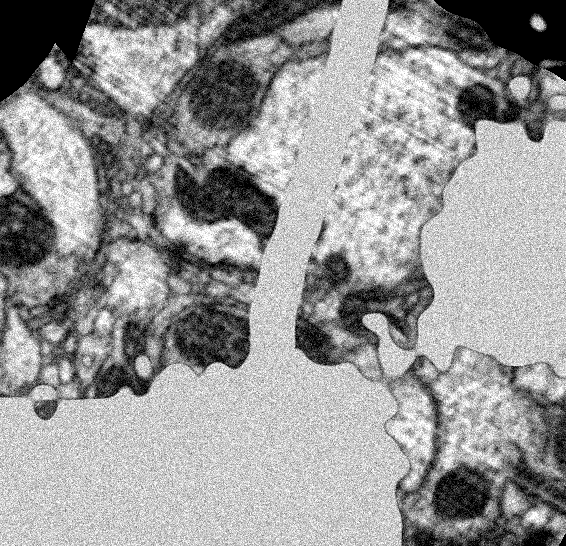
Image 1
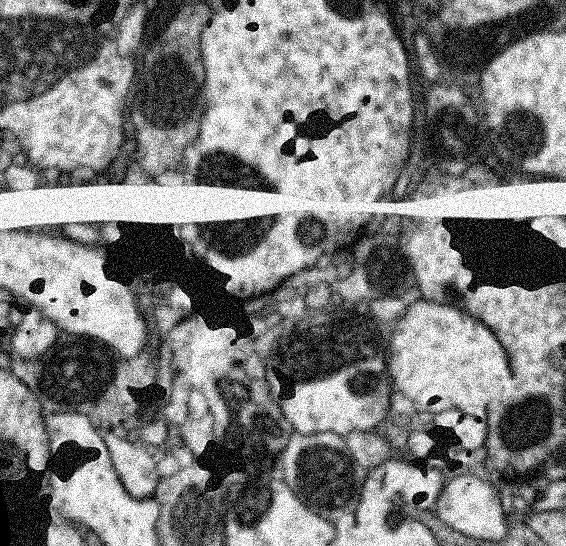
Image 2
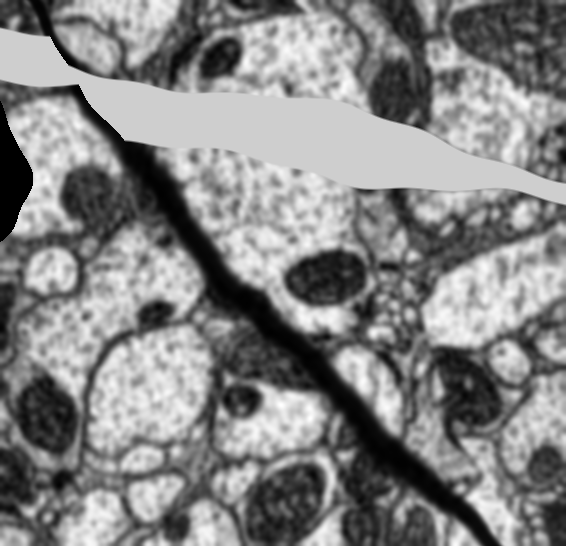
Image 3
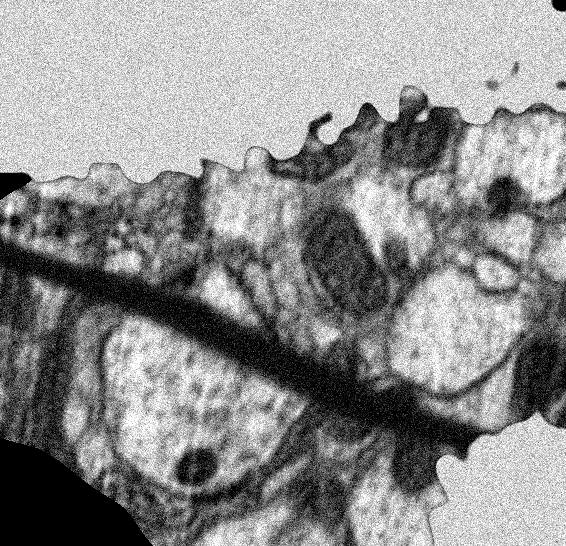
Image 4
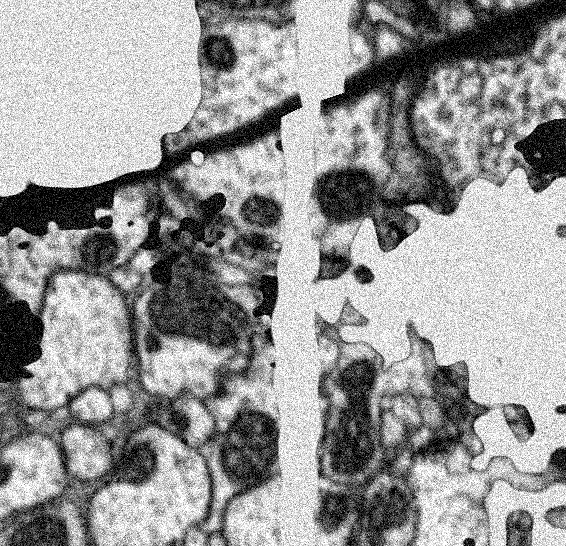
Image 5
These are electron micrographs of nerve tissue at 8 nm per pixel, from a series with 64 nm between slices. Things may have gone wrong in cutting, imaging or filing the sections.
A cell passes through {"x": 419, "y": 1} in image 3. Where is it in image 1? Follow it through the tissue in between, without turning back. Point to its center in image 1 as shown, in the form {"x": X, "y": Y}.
{"x": 211, "y": 26}

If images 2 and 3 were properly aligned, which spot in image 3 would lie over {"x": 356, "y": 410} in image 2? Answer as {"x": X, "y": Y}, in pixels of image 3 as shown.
{"x": 250, "y": 437}

